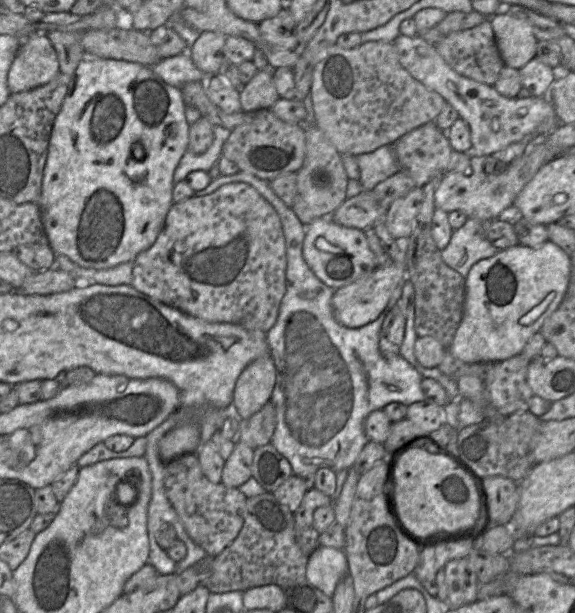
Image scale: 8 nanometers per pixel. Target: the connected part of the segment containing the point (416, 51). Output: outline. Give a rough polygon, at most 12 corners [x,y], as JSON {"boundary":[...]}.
{"boundary":[[416,35],[401,65],[470,127],[475,156],[559,125],[547,96],[507,98]]}

